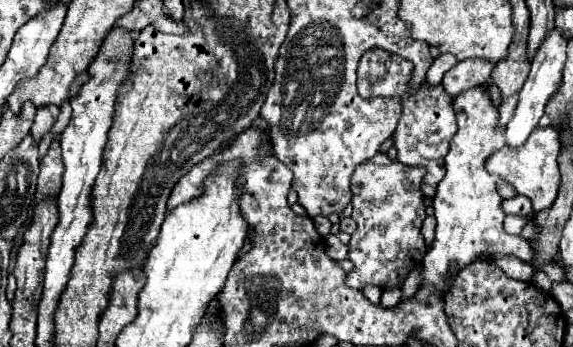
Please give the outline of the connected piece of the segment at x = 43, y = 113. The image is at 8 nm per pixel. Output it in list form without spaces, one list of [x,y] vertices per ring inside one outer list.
[[[39,107],[37,109],[35,123],[31,127],[31,133],[33,133],[35,141],[39,141],[47,131],[51,131],[57,115],[59,115],[59,107]]]

